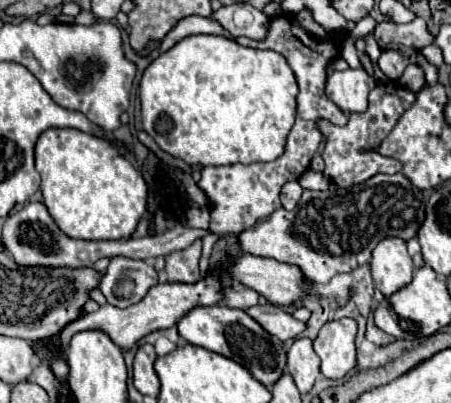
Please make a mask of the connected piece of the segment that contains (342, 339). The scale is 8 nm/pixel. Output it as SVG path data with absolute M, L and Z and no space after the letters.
M328 321L314 339L314 351L320 357L320 371L328 379L342 379L356 365L356 321Z

